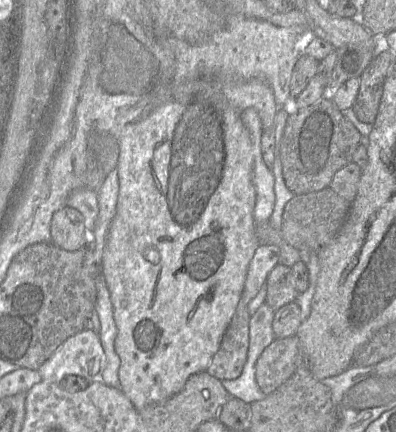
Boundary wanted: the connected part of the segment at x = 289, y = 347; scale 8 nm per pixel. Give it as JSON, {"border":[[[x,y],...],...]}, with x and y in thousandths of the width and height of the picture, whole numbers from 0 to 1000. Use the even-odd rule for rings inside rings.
{"border":[[[747,778],[694,785],[646,838],[644,875],[659,905],[679,914],[717,889],[747,861],[755,829]]]}

